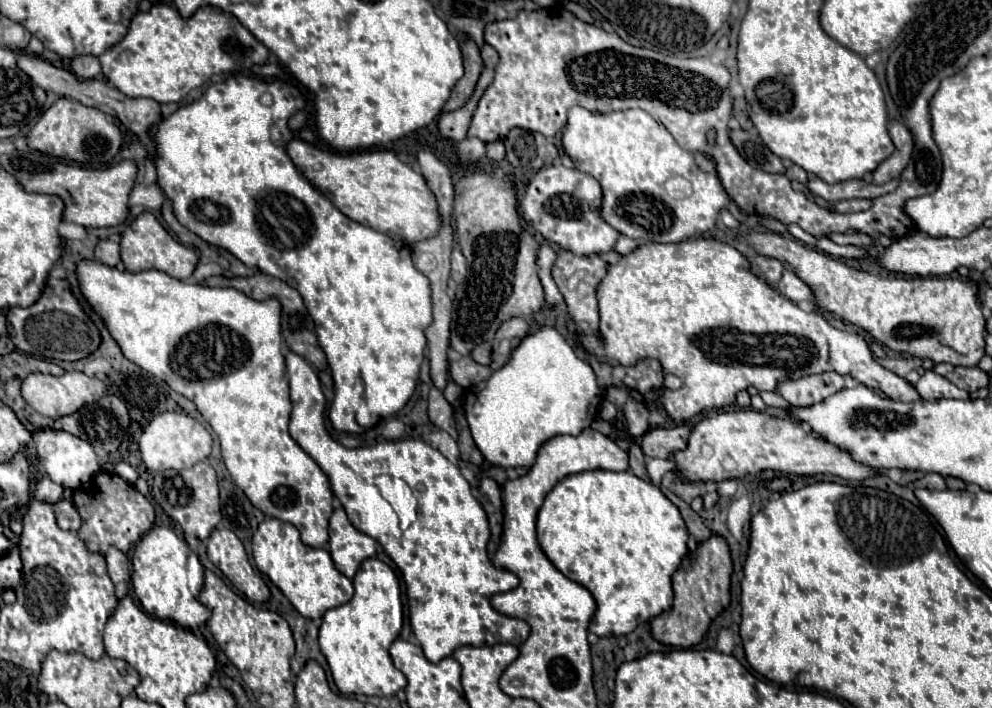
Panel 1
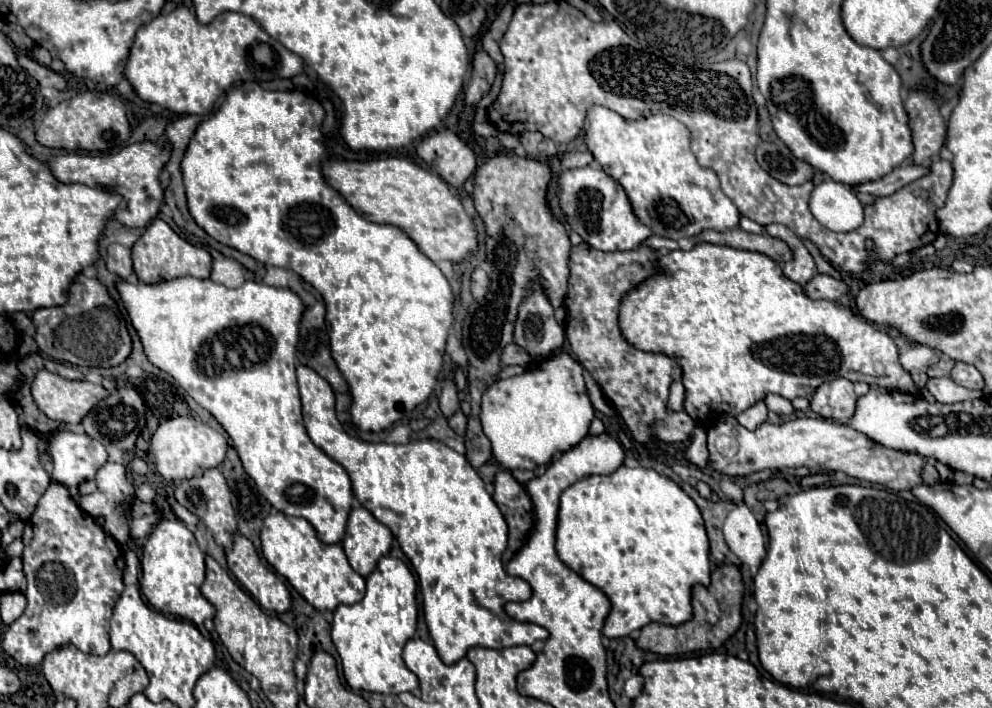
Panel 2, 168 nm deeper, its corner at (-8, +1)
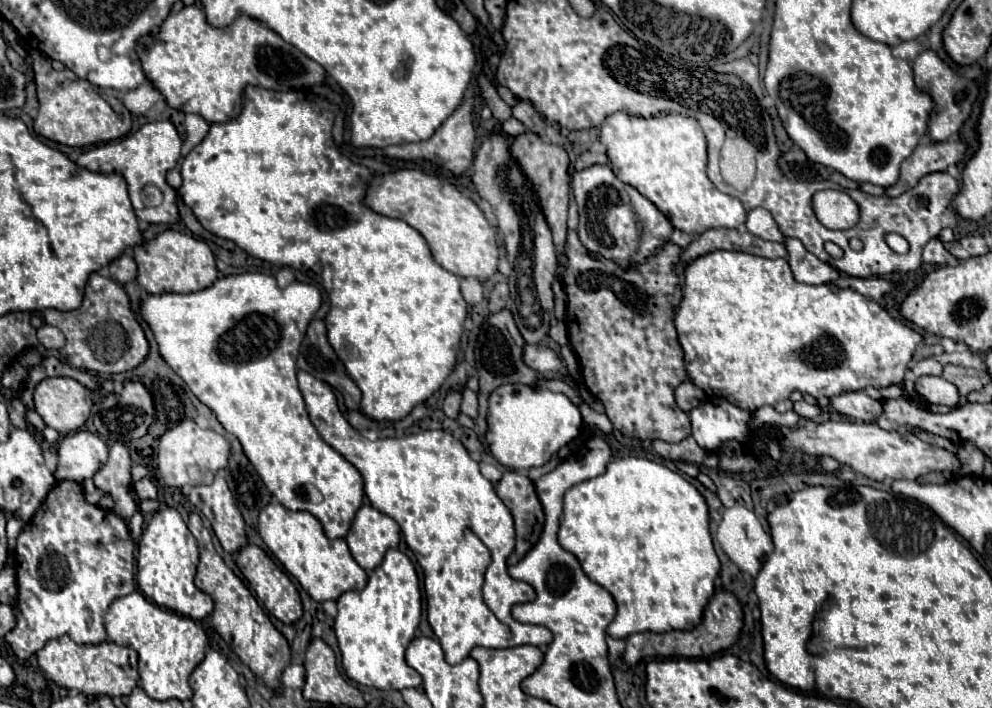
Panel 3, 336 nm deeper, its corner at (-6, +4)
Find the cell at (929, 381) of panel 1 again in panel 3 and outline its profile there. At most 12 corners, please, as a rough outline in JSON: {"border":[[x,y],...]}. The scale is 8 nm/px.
{"border":[[921,375],[915,391],[935,405],[957,405],[957,387],[943,377]]}

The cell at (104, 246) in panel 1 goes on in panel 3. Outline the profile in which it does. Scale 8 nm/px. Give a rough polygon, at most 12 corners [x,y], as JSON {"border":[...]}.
{"border":[[121,255],[109,265],[111,277],[121,285],[137,277],[133,257]]}

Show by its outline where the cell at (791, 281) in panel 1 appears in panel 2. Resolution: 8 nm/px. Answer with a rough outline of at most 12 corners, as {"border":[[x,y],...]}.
{"border":[[815,274],[803,286],[813,300],[837,300],[849,286],[827,274]]}

